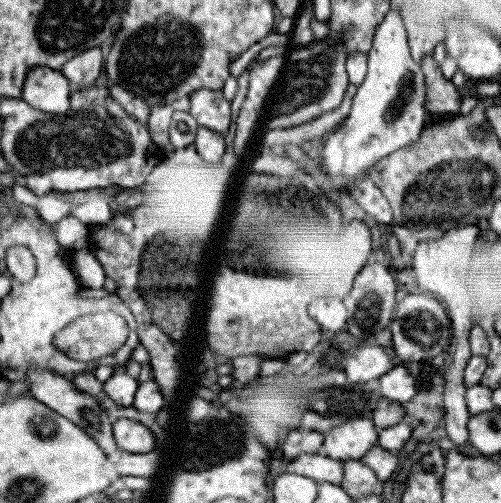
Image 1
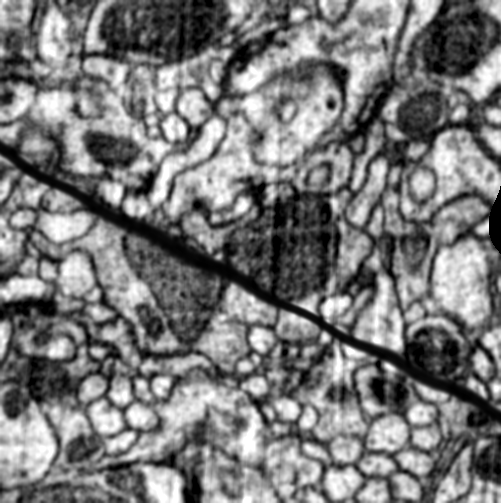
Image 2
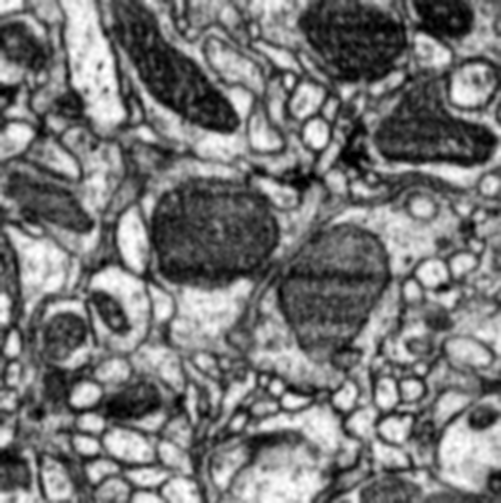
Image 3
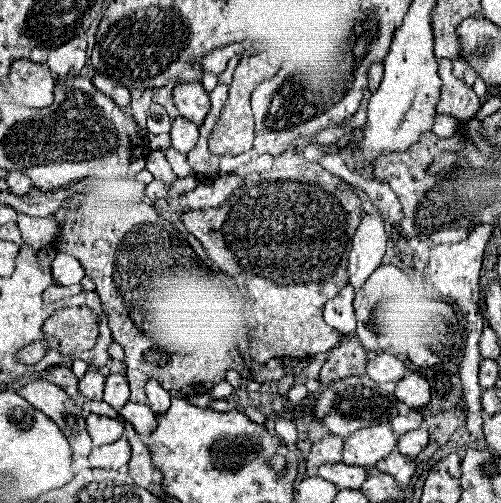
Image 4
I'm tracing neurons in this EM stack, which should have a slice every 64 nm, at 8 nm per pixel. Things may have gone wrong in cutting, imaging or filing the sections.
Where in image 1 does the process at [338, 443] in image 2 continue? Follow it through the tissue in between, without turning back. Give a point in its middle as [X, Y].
[300, 441]

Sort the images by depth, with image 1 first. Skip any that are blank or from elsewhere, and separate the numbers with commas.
1, 4, 3, 2

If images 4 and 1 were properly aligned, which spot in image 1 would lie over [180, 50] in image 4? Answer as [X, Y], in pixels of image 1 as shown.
[200, 55]

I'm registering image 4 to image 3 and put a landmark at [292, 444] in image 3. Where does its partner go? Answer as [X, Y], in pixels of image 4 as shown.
[208, 444]

